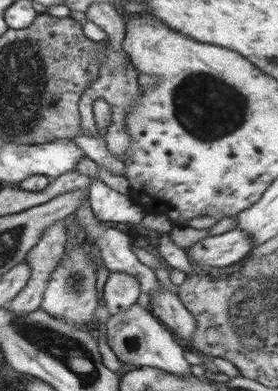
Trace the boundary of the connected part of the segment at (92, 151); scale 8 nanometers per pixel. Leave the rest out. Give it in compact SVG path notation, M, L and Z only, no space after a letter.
M101 129L100 136L76 136L73 138L74 143L86 156L95 161L99 167L104 167L114 175L125 175L125 163L113 156L108 149L106 149L106 142L104 141L104 133L106 129Z

